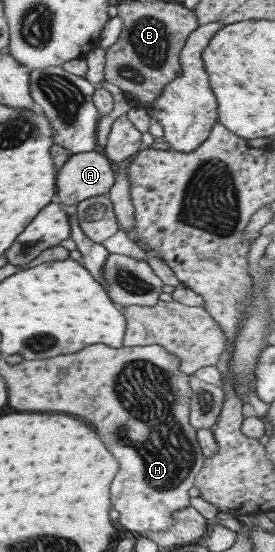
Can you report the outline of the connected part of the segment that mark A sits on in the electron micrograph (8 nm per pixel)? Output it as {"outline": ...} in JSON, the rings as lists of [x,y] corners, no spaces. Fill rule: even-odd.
{"outline":[[[100,149],[72,154],[56,174],[59,204],[65,209],[109,193],[115,182],[114,163]]]}

